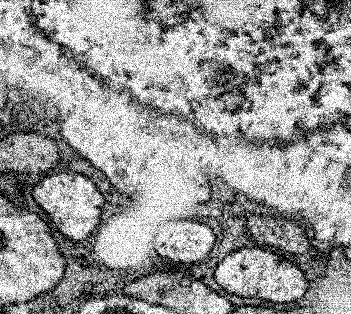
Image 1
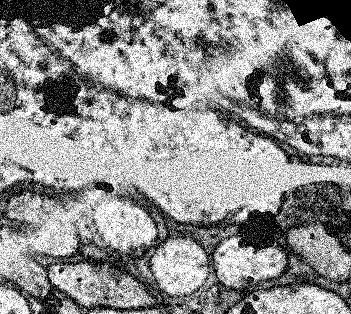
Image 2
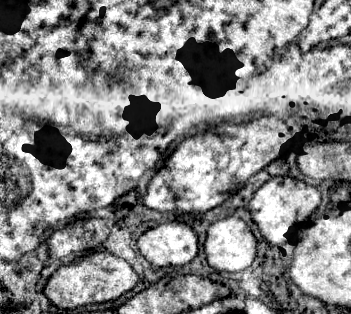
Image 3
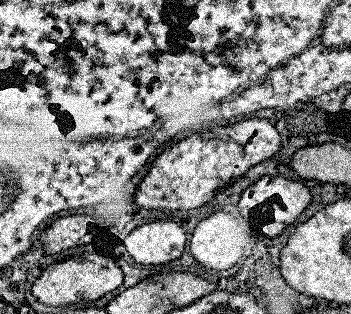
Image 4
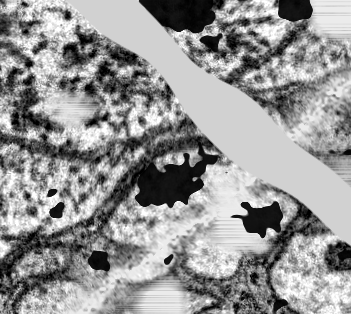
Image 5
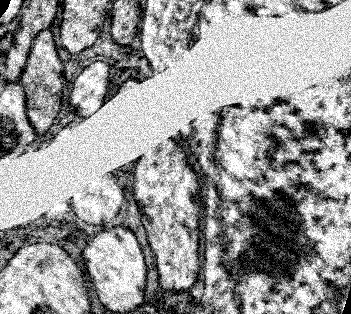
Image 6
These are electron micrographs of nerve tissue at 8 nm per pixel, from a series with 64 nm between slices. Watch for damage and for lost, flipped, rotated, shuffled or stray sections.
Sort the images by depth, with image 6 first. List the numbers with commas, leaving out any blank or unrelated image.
6, 2, 4, 3, 1, 5

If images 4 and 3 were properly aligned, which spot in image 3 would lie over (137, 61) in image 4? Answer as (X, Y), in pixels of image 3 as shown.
(125, 60)

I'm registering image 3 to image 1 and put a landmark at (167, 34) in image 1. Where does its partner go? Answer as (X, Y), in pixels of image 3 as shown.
(182, 29)

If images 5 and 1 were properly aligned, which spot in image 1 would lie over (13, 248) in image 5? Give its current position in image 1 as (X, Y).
(309, 222)

